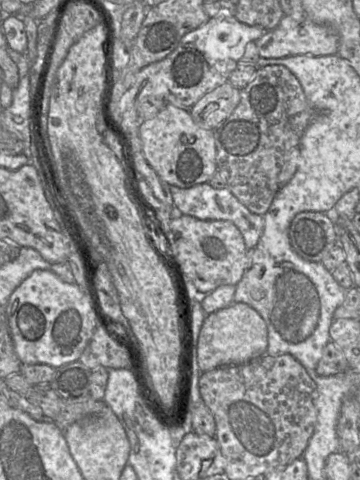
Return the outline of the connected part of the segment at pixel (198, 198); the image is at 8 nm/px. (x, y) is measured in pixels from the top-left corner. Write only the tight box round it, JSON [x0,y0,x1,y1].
[171,183,264,250]

